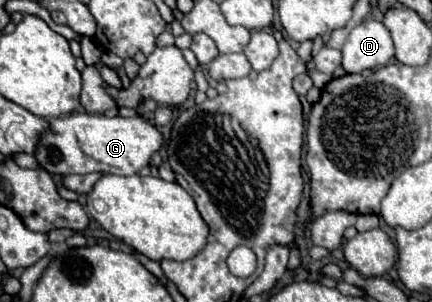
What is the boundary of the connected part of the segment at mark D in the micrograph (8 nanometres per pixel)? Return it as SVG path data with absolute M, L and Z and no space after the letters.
M363 20L349 32L341 54L345 72L377 70L393 60L393 40L381 22Z

